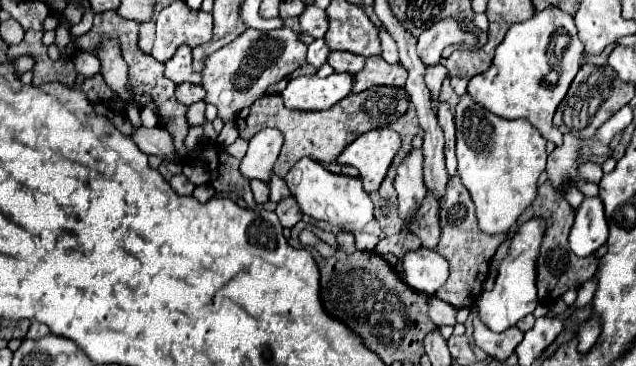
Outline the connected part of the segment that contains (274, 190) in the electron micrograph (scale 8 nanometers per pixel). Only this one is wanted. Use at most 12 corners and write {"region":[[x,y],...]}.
{"region":[[285,179],[269,181],[273,201],[291,195],[289,187],[285,185]]}

